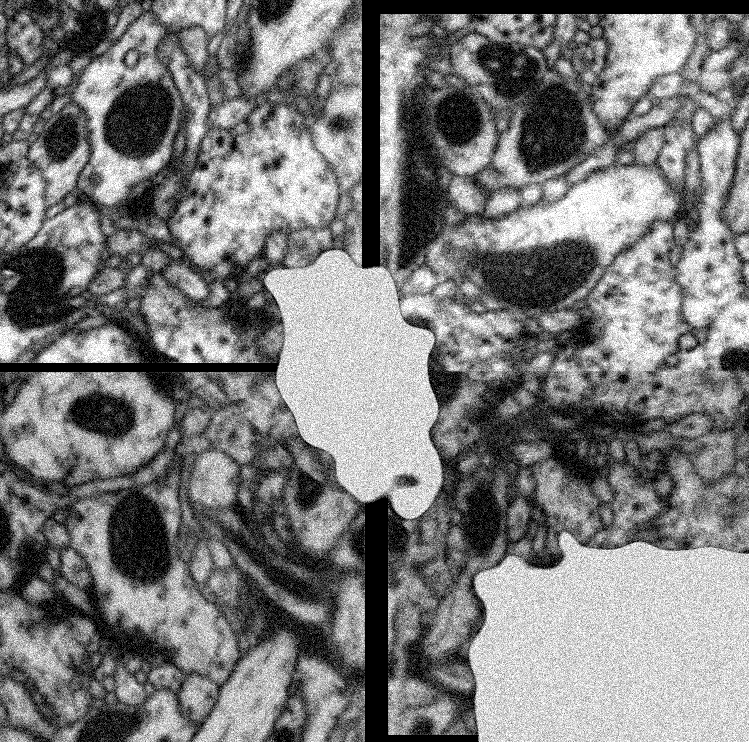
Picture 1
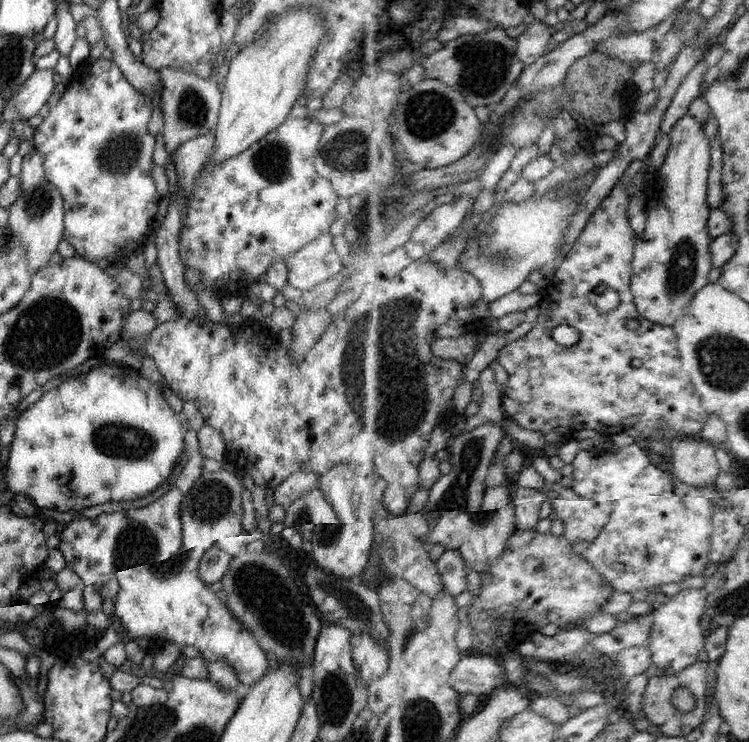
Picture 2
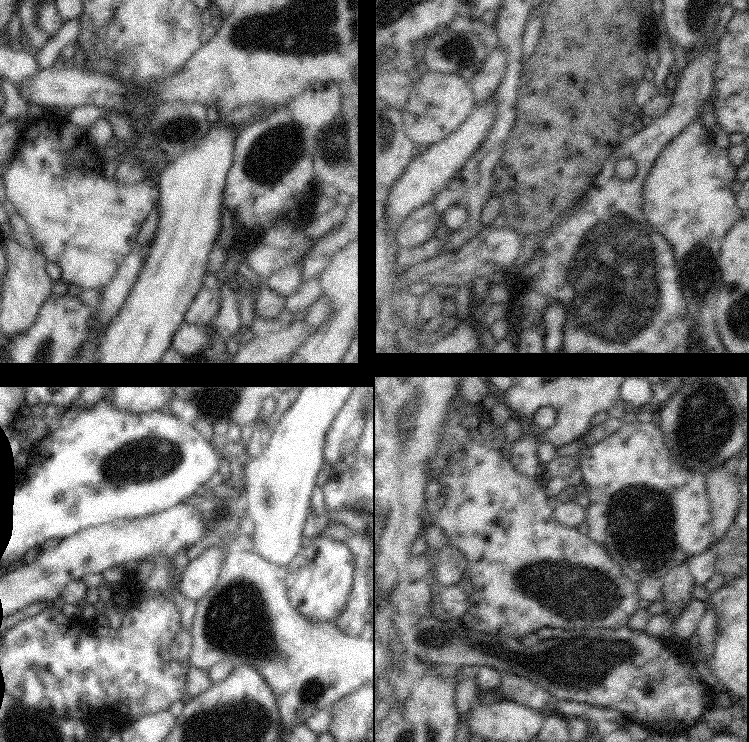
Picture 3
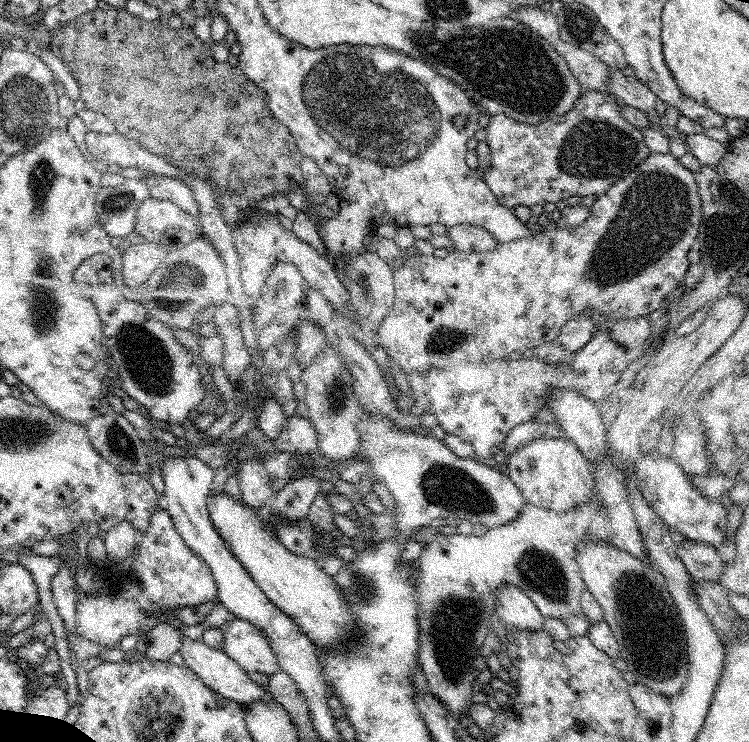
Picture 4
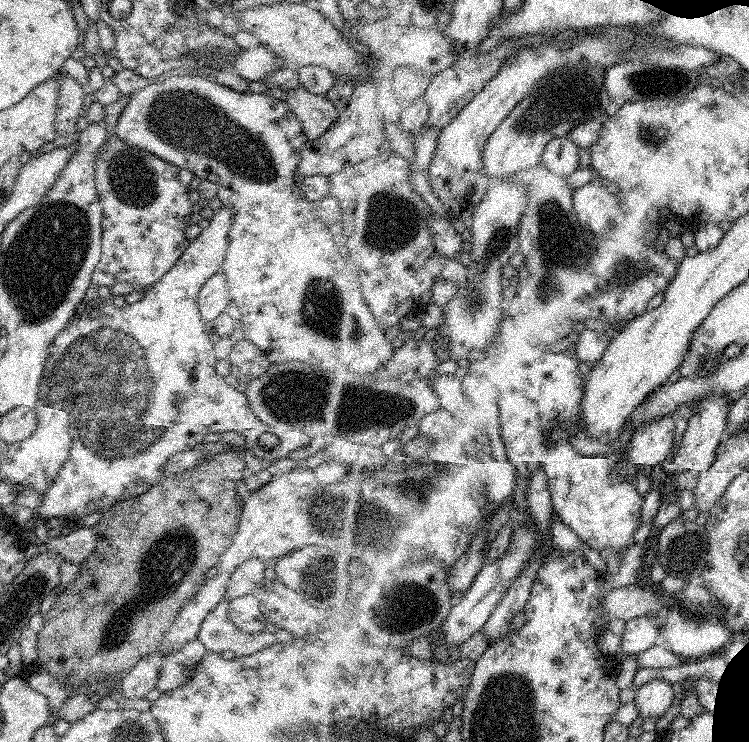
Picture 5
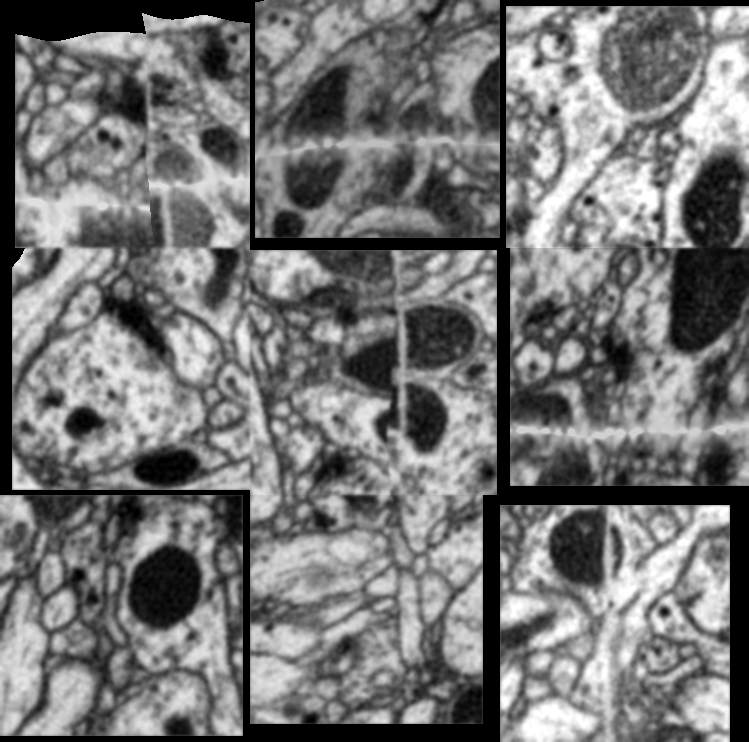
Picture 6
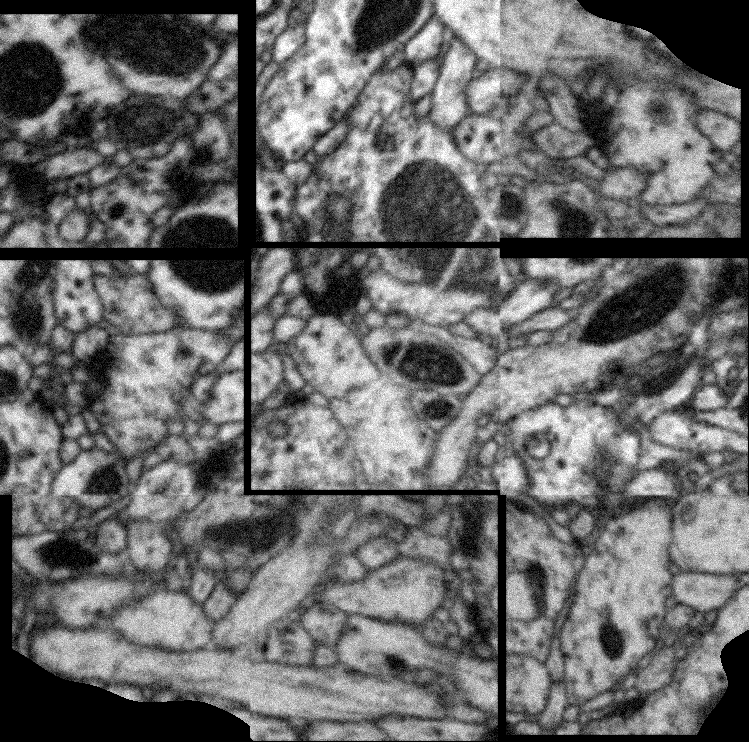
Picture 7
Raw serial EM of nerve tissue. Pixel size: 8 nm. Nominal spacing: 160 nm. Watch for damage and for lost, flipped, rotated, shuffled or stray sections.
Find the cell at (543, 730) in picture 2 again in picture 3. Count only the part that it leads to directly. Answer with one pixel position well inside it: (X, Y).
(507, 722)

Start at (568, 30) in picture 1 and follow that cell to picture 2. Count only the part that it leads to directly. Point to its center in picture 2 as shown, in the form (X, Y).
(533, 44)

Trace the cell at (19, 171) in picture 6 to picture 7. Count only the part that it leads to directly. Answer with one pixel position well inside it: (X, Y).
(425, 77)

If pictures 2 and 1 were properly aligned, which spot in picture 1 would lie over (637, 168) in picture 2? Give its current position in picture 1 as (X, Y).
(666, 189)

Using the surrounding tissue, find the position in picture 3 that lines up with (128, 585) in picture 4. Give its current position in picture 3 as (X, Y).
(71, 195)

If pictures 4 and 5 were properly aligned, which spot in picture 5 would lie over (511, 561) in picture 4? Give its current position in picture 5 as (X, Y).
(540, 223)

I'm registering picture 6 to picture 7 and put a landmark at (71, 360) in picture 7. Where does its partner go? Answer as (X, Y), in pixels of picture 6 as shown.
(135, 254)

